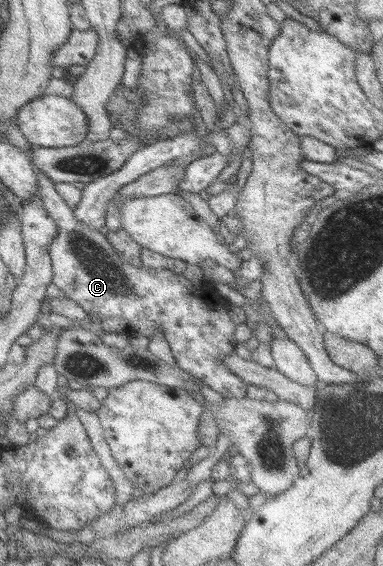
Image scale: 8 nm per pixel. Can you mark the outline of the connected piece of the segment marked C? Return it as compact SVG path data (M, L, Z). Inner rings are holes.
M35 171L35 174L36 195L41 199L48 217L56 222L56 237L46 248L51 261L51 284L59 288L68 299L78 304L78 308L83 310L92 322L100 323L102 319L121 318L127 325L130 325L127 326L125 332L131 336L132 333L142 335L147 340L151 339L152 333L155 333L155 329L158 328L164 340L169 344L175 365L183 369L183 372L187 372L193 378L201 381L221 397L244 398L245 383L227 370L226 366L221 365L221 358L225 358L227 354L234 351L233 333L236 325L227 315L227 306L225 304L223 306L221 304L211 305L209 301L206 301L203 290L195 290L195 285L191 285L179 272L173 272L167 268L131 266L131 264L123 262L107 242L104 231L85 228L74 218L72 208L69 208L56 193L54 182L39 171Z

